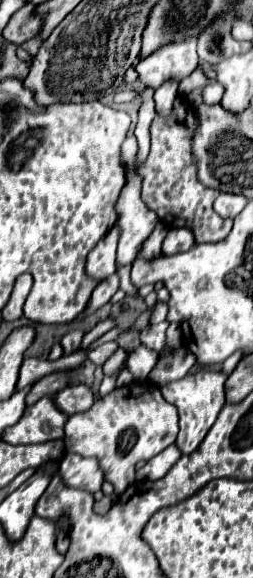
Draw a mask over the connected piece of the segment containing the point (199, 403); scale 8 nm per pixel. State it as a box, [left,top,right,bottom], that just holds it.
[161,369,227,435]

